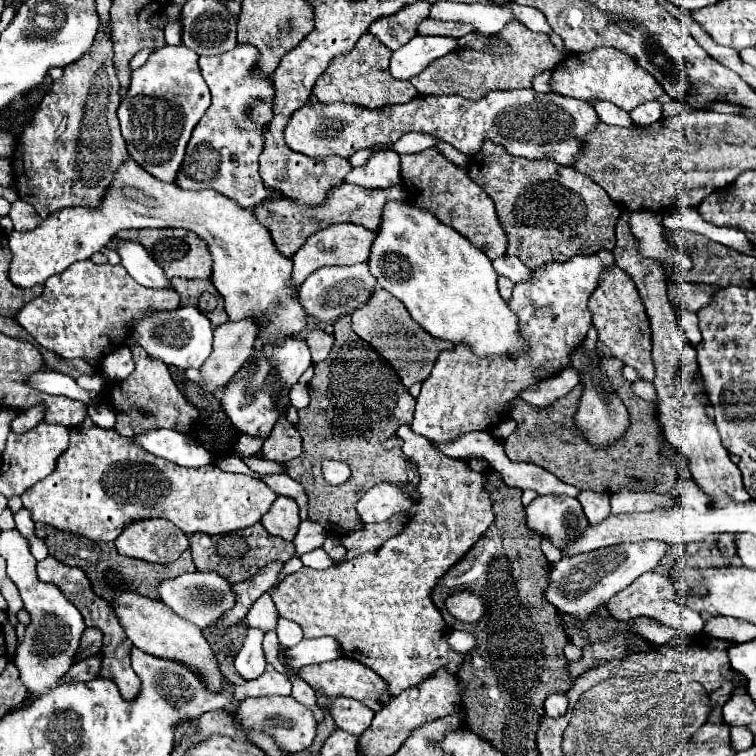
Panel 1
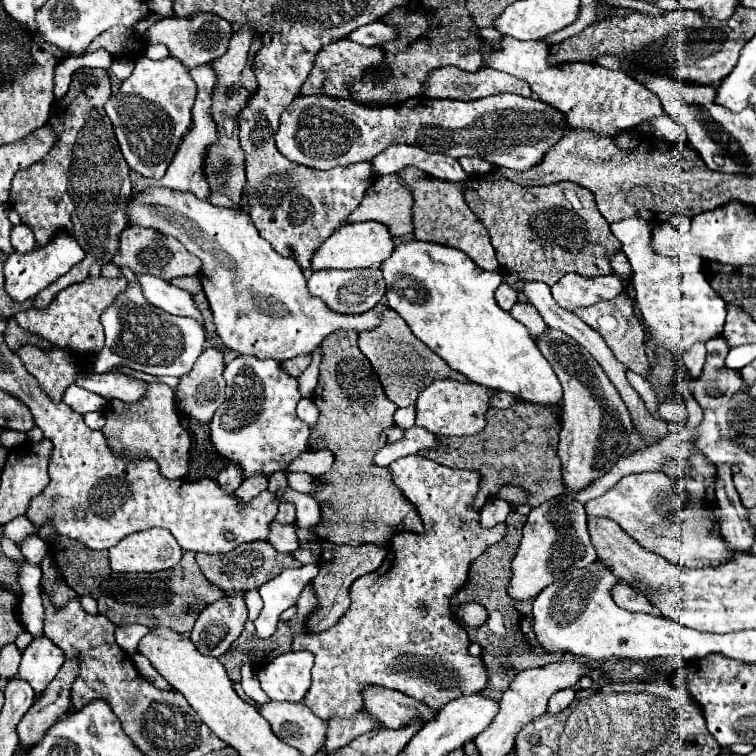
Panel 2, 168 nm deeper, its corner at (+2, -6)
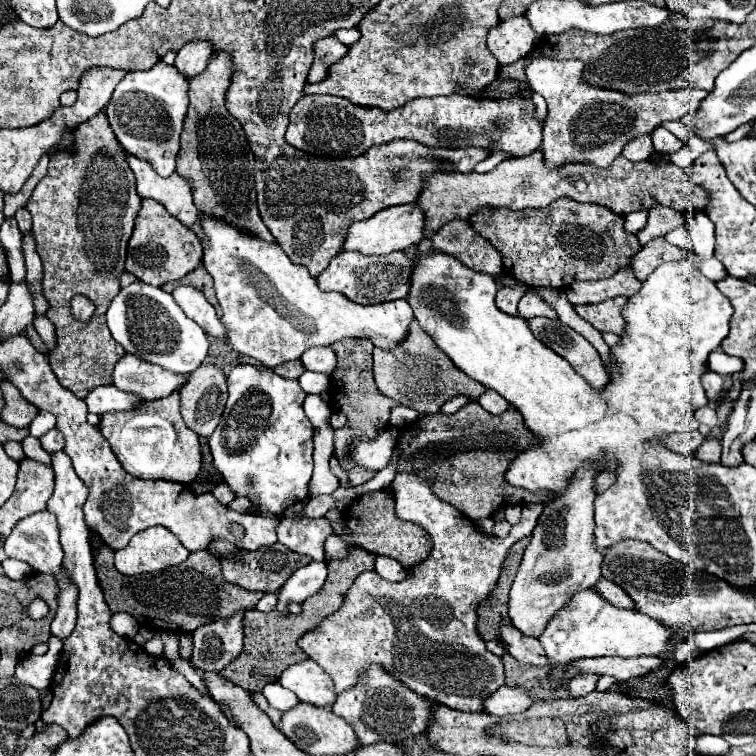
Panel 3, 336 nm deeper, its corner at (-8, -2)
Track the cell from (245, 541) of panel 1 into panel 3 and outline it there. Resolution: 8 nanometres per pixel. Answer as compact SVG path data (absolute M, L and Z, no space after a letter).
M274 544L272 548L262 548L258 552L242 552L242 560L226 560L222 562L222 574L226 576L226 580L230 584L242 586L246 590L252 592L278 592L278 588L294 574L296 568L306 566L310 562L310 558L296 554L292 550L288 550L284 544Z

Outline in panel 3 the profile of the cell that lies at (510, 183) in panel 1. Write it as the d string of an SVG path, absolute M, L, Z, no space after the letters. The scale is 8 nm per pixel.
M556 200L554 204L534 210L506 210L506 208L494 208L494 212L478 212L478 216L470 216L470 226L486 238L504 260L504 272L508 276L514 276L526 286L542 286L542 288L562 288L566 290L576 280L602 280L610 278L614 272L630 264L630 258L642 248L636 234L630 234L624 230L624 216L614 214L606 206L598 204L580 204L574 200Z

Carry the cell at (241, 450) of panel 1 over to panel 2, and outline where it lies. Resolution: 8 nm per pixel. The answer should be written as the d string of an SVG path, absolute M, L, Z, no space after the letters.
M228 464L218 474L218 480L224 484L224 488L228 488L228 492L234 492L242 484L242 468L238 468L238 464Z

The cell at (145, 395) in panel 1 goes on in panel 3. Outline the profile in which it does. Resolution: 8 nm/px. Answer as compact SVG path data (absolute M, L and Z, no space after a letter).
M178 392L174 396L166 396L160 400L146 402L146 408L140 408L138 412L106 412L100 420L100 432L110 442L112 452L124 466L124 470L136 478L142 480L168 480L178 484L190 484L198 472L200 472L200 442L190 428L186 428L182 416L180 416L180 396Z

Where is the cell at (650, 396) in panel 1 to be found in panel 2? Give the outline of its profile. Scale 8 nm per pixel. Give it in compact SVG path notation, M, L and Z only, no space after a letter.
M658 402L658 414L666 422L674 422L674 424L684 424L684 416L686 416L684 406L680 402Z

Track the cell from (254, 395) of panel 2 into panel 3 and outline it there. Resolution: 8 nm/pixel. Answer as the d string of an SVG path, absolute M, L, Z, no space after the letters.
M250 364L234 366L228 376L228 402L222 414L218 428L208 440L210 452L214 458L214 468L220 472L222 480L230 486L234 496L246 496L250 500L250 508L246 514L276 518L276 534L278 542L288 546L292 552L310 556L312 560L324 560L324 540L332 534L332 526L326 518L308 518L302 514L308 504L308 482L312 478L312 422L304 414L304 398L306 394L298 386L298 380L278 378L270 368L258 370Z

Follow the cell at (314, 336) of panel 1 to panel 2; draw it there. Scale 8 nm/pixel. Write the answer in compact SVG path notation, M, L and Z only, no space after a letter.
M300 354L300 356L292 358L292 360L286 360L286 362L284 362L284 368L286 368L288 374L300 376L300 374L310 366L310 362L312 362L312 356L310 356L310 354Z

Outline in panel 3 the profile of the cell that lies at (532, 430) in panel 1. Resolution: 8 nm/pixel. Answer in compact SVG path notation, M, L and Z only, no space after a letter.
M468 402L454 414L420 414L418 420L410 424L410 430L404 432L400 438L402 456L396 462L396 472L408 472L408 474L426 478L428 482L432 482L430 484L432 492L438 498L454 504L464 516L468 516L472 520L488 518L488 516L492 516L492 512L496 508L506 508L510 504L538 502L538 496L530 496L530 492L518 490L518 488L506 484L506 480L504 480L504 472L506 472L510 460L514 460L514 456L518 456L518 452L528 448L532 438L534 438L532 432L526 430L520 412L516 412L514 408L506 410L502 416L494 416L494 414L486 412L480 404Z

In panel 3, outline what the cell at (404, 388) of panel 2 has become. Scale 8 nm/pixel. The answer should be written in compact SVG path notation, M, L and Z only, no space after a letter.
M416 320L410 324L410 336L394 348L394 352L378 352L378 348L374 348L374 382L384 396L400 402L402 406L414 408L420 414L438 414L454 396L476 400L486 390L482 384L470 380L462 370L458 370Z

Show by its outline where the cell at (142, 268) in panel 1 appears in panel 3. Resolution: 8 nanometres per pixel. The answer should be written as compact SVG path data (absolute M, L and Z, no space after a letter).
M180 286L172 292L172 296L178 302L178 306L186 312L186 316L192 318L208 336L226 338L226 326L216 316L216 310L200 290L192 286Z

